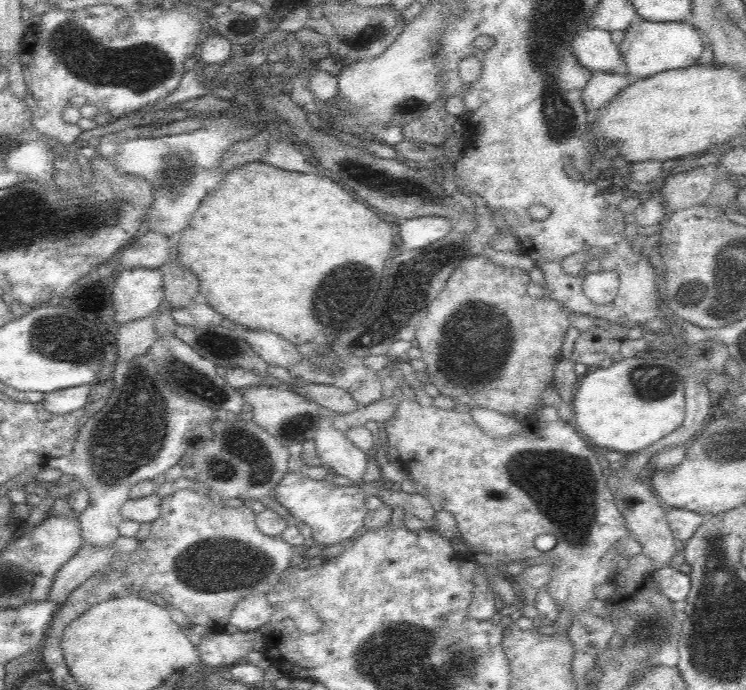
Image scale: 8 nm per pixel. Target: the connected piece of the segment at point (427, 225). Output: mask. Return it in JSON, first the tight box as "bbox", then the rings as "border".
{"bbox":[399,216,451,248],"border":[[[441,216],[412,218],[399,226],[399,234],[404,248],[425,248],[444,238],[451,230],[450,221]]]}

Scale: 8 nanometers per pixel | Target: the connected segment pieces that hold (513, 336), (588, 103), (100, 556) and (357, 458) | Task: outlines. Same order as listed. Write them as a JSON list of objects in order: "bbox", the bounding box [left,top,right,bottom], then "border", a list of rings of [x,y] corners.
[{"bbox":[415,252,574,416],"border":[[[483,252],[477,255],[467,256],[457,264],[452,274],[447,278],[445,287],[430,302],[427,316],[418,324],[415,333],[415,339],[418,341],[419,349],[422,351],[420,360],[426,363],[427,366],[424,372],[430,374],[430,378],[432,378],[431,384],[436,384],[436,387],[440,390],[440,395],[456,400],[458,407],[462,407],[462,404],[470,404],[472,407],[489,408],[490,410],[512,416],[516,413],[526,414],[533,407],[539,409],[539,406],[544,402],[541,395],[545,392],[547,386],[552,386],[554,366],[556,366],[561,358],[561,347],[574,315],[566,312],[563,309],[563,304],[557,300],[546,296],[540,298],[528,295],[526,290],[530,283],[528,271],[518,267],[508,268],[496,264],[490,260],[488,255],[484,255]]]},{"bbox":[582,71,630,110],"border":[[[593,71],[594,76],[590,78],[586,88],[582,92],[582,100],[586,110],[602,110],[610,100],[614,100],[618,93],[630,85],[624,73],[618,71],[602,72]]]},{"bbox":[47,543,115,605],"border":[[[83,543],[75,555],[56,571],[47,599],[61,605],[75,588],[111,563],[115,552],[114,545],[96,548]]]},{"bbox":[313,423,370,480],"border":[[[325,423],[316,429],[313,439],[320,467],[330,474],[334,472],[350,480],[362,480],[370,457],[356,448],[344,431],[336,429],[332,423]]]}]

